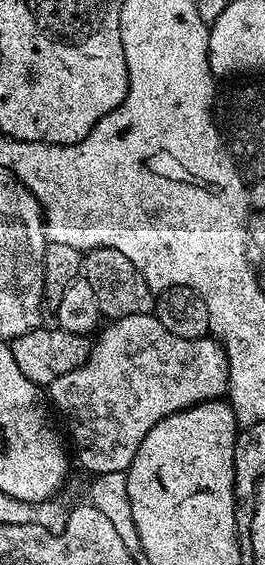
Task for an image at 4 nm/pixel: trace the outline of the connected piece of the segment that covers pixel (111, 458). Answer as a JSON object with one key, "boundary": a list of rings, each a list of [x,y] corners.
{"boundary":[[[132,314],[107,325],[106,329],[103,327],[97,333],[98,340],[96,336],[90,349],[90,359],[48,386],[49,403],[56,412],[58,407],[59,414],[66,419],[66,428],[71,438],[82,447],[82,464],[90,474],[125,472],[132,458],[136,458],[140,442],[144,442],[148,430],[152,430],[156,422],[168,418],[173,412],[183,412],[186,408],[203,404],[206,400],[225,397],[230,386],[226,350],[217,339],[176,338],[176,334],[164,330],[158,317],[153,314]]]}

